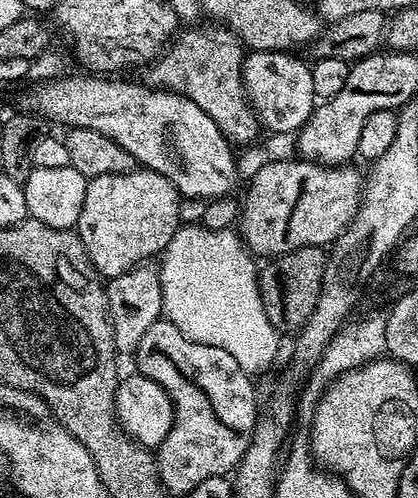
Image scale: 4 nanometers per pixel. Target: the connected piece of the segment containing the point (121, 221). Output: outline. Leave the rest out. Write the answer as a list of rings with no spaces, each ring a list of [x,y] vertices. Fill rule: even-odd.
[[[145,167],[135,168],[132,173],[89,178],[76,235],[84,243],[99,274],[106,279],[119,277],[157,258],[180,228],[178,201],[180,194],[175,185],[164,175]]]

